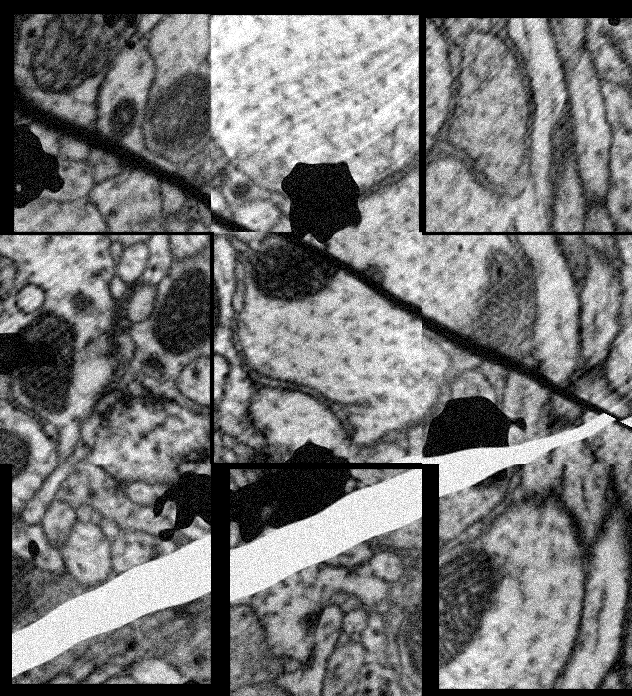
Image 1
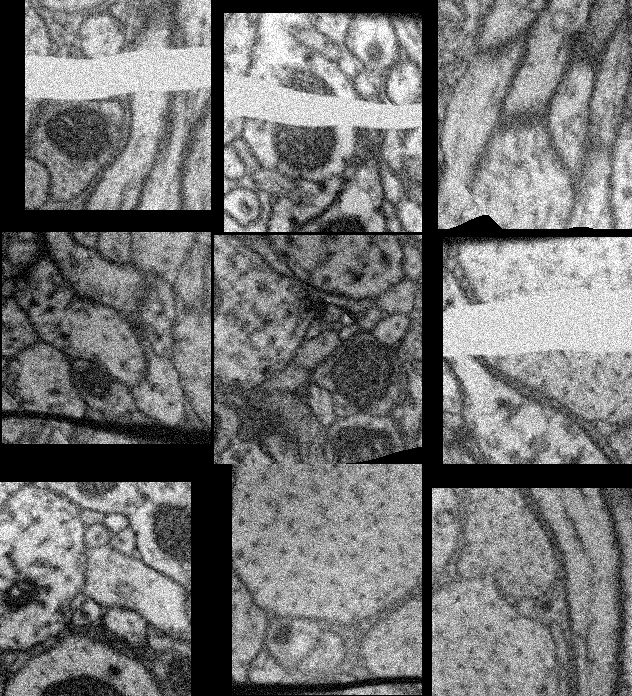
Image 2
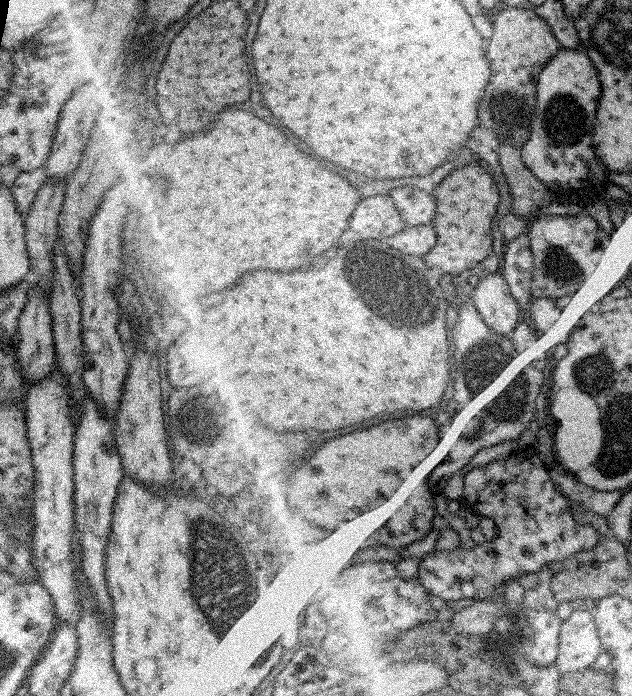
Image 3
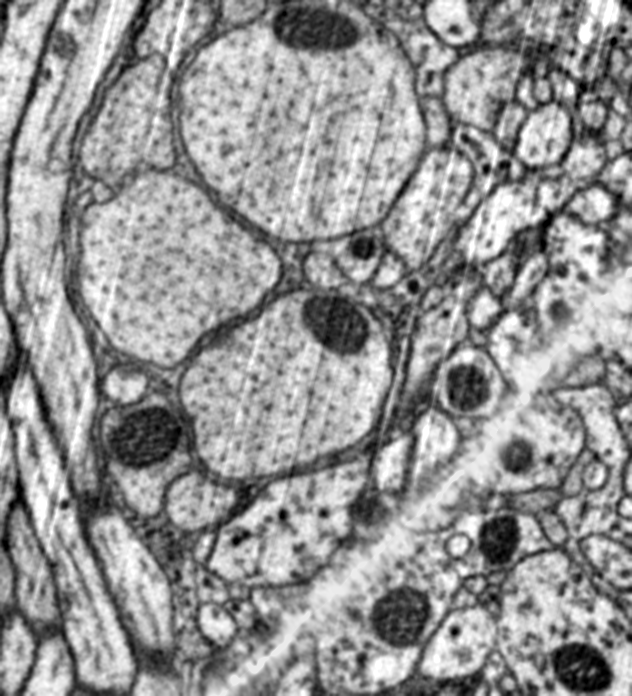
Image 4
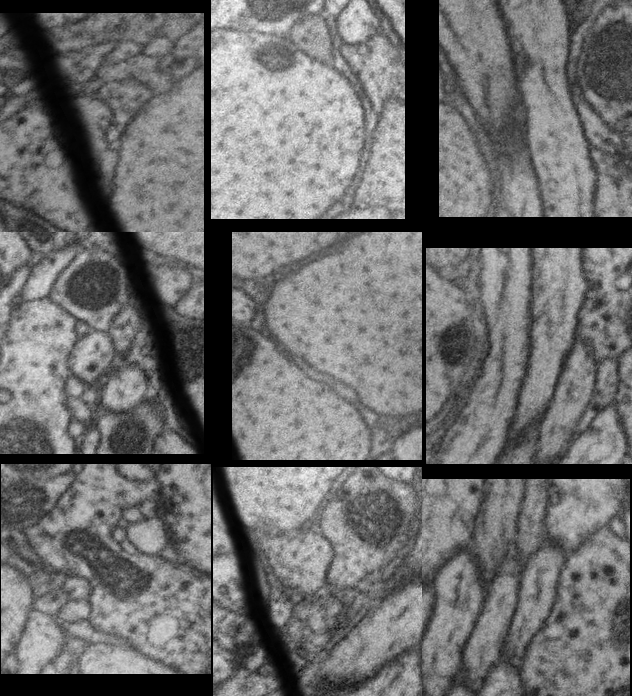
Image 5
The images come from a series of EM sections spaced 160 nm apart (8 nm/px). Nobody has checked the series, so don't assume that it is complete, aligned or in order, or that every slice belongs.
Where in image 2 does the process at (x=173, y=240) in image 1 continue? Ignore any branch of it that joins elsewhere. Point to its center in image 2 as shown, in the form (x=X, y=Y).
(x=404, y=85)

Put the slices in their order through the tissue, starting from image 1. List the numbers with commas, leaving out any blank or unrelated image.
1, 3, 5, 2, 4

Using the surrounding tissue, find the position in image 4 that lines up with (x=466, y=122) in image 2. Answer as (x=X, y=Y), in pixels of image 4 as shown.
(x=163, y=653)

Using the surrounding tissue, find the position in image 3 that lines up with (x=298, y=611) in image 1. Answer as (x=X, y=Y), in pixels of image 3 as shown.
(x=398, y=614)

